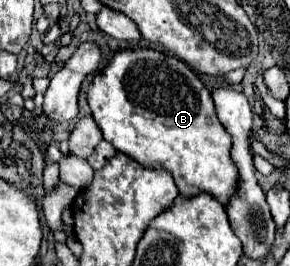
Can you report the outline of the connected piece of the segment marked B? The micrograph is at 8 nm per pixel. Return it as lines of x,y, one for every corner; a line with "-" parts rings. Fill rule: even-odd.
153,49
117,51
109,65
93,79
87,95
93,119
99,125
103,139
109,141
117,151
139,161
143,167
167,169
173,175
183,199
193,199
199,193
209,193
221,205
231,201
239,185
239,173
235,161
231,159
231,135
227,135
215,115
215,103
209,89
181,59
163,55

